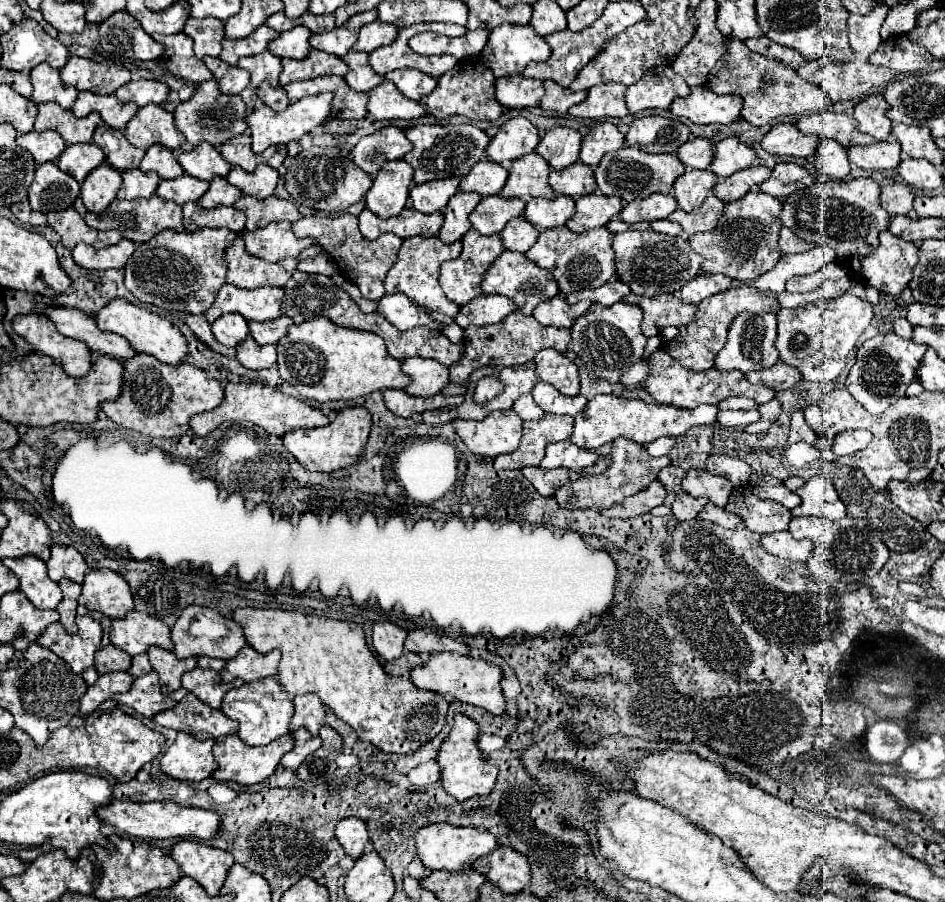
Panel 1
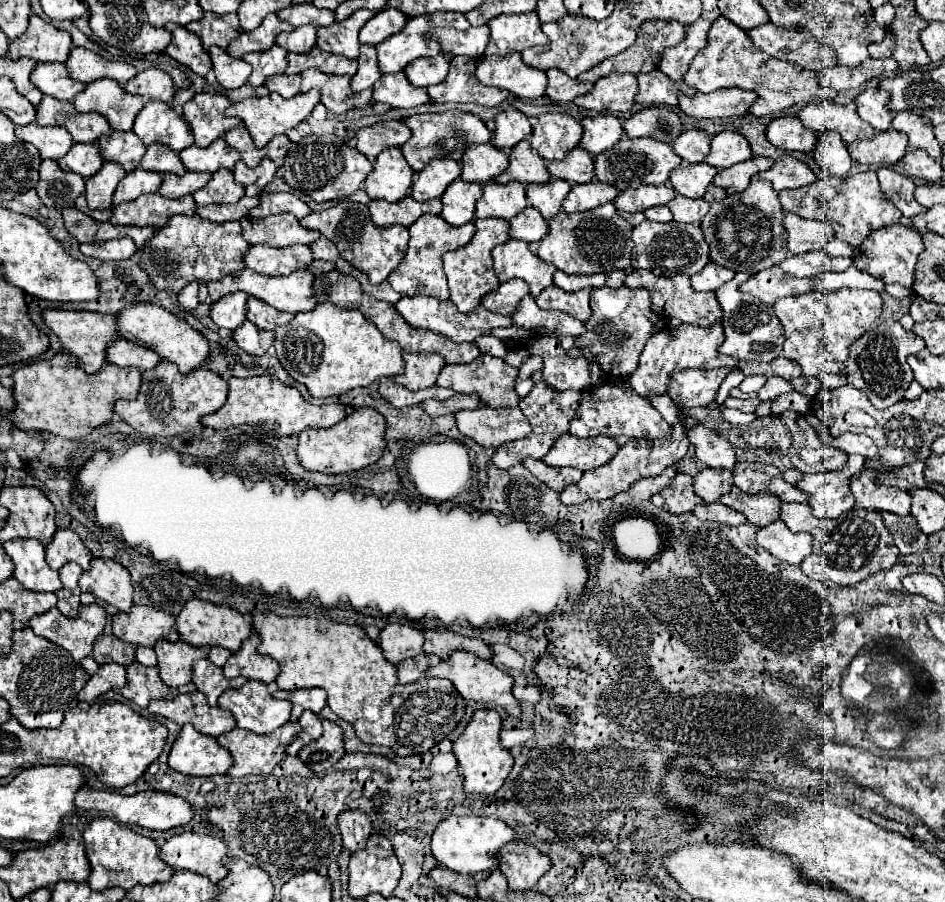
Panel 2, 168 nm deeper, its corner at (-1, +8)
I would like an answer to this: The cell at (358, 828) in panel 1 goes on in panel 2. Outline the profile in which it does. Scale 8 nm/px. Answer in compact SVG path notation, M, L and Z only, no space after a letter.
M345 810L345 812L339 814L337 820L339 820L341 836L343 836L343 846L349 852L363 850L367 838L373 832L369 816L365 812L361 812L361 810Z

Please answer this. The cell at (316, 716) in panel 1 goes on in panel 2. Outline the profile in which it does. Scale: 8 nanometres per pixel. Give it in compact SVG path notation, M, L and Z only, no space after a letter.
M305 688L305 690L291 690L291 692L273 690L273 696L291 700L291 704L293 704L291 722L297 722L303 710L311 710L311 712L319 714L323 710L323 706L327 704L327 692L321 688Z

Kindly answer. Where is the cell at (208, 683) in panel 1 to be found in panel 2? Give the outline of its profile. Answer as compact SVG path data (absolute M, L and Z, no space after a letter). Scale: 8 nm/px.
M207 658L203 660L197 660L193 664L193 684L197 686L197 690L201 690L207 700L209 700L209 706L217 706L217 700L219 696L229 690L229 688L239 688L247 682L247 678L225 678L221 668L215 666L213 662L209 662Z

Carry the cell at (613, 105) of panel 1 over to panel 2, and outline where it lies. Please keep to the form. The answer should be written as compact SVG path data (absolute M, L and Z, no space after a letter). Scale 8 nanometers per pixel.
M609 74L603 76L595 82L595 88L585 94L585 96L577 96L573 102L579 108L587 108L587 110L597 110L597 112L629 112L633 106L633 98L637 94L637 80L633 74Z

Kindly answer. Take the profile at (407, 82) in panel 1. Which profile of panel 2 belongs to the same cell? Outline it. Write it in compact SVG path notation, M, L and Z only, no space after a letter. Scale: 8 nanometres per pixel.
M443 52L439 54L439 58L419 58L415 62L409 62L403 72L407 76L407 80L415 86L431 86L431 84L439 84L447 78L449 72L449 56Z

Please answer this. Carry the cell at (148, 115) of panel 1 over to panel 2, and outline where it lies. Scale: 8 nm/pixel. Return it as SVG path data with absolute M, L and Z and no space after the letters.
M159 100L145 102L143 110L135 118L133 132L145 146L157 142L171 146L171 150L175 152L181 152L183 148L193 144L193 134L185 118L169 104Z

